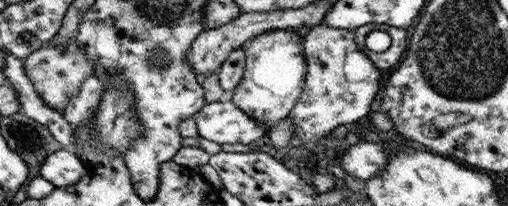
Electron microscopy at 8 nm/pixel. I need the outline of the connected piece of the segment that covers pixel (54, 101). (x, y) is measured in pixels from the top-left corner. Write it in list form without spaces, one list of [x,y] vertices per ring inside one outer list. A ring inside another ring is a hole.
[[[73,39],[69,40],[65,50],[51,48],[44,44],[21,61],[24,76],[32,84],[33,91],[40,96],[45,106],[53,108],[55,111],[63,110],[68,102],[77,96],[77,90],[83,85],[85,78],[92,76],[95,71],[94,60],[85,58],[85,54],[75,46]]]

